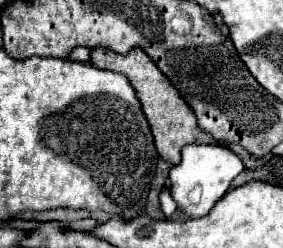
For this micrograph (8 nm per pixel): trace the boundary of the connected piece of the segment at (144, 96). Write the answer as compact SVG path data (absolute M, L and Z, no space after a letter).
M95 48L91 54L91 64L129 76L129 80L131 80L133 88L137 90L137 96L143 104L143 112L149 120L157 152L163 160L177 164L181 160L181 148L187 144L201 144L201 142L215 144L215 138L197 126L197 118L195 118L193 108L185 102L185 98L179 94L179 90L163 76L163 72L155 66L155 62L141 48L133 48L127 54L117 54L117 52L107 50L107 48Z

